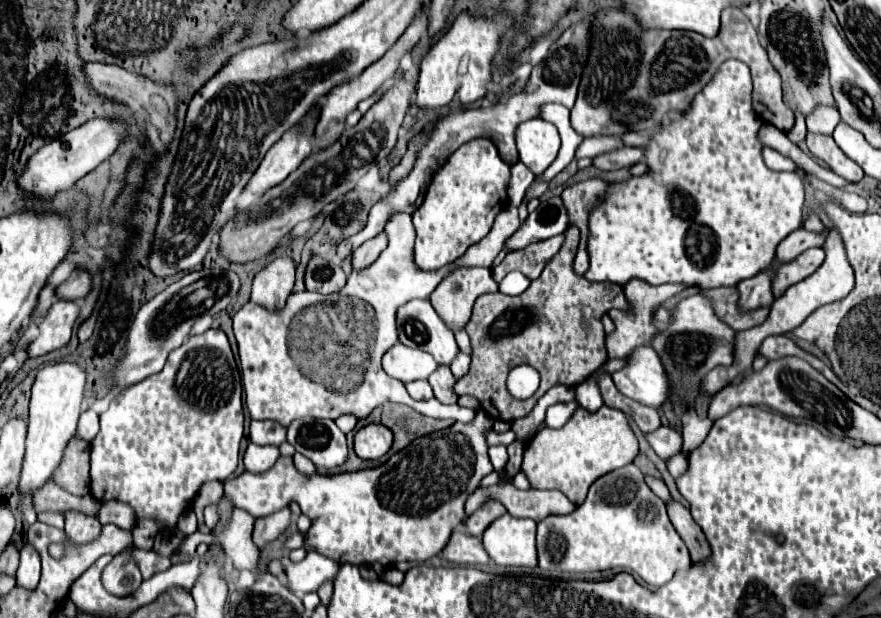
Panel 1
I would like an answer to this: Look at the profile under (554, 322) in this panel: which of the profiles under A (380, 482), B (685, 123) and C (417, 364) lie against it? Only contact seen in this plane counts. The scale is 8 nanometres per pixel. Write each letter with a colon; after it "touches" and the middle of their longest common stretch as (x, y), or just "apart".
A: touches (486, 413)
B: touches (603, 281)
C: apart

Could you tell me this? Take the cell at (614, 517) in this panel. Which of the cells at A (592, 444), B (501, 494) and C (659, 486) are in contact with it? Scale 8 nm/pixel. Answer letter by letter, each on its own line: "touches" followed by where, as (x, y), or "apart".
A: touches (599, 477)
B: touches (557, 514)
C: touches (653, 491)

